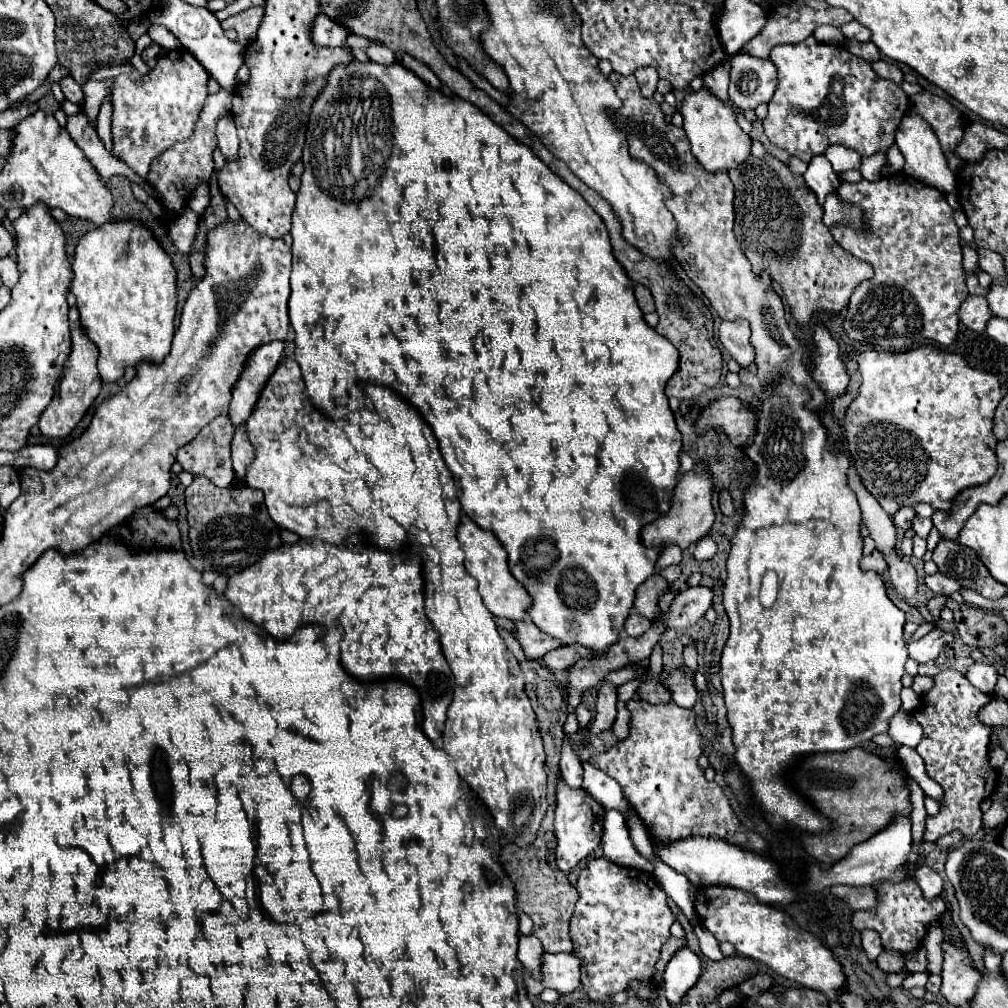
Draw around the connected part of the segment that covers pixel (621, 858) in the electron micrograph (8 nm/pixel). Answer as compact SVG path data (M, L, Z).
M606 811L604 815L604 833L602 833L602 849L604 857L614 861L616 865L624 867L634 867L640 871L650 871L652 873L652 863L646 861L632 845L630 833L624 821L624 815L620 811Z

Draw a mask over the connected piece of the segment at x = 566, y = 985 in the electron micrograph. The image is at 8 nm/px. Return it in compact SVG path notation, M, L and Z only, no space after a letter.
M548 953L546 959L542 959L542 981L526 979L526 989L534 995L538 995L544 987L552 987L562 993L572 993L576 987L580 987L580 959L574 953Z

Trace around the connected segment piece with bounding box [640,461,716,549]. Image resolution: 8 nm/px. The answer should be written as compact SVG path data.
M698 461L694 465L692 471L686 471L686 473L680 473L680 479L678 479L678 485L674 489L674 499L672 499L672 507L670 507L670 513L666 517L660 517L652 523L648 523L644 529L642 529L642 541L644 545L648 547L658 547L660 543L678 543L682 549L690 547L692 543L700 541L712 527L714 519L716 519L716 513L714 513L714 507L712 507L712 495L714 495L714 477L712 477L712 471L710 471L710 465L704 463L704 461Z

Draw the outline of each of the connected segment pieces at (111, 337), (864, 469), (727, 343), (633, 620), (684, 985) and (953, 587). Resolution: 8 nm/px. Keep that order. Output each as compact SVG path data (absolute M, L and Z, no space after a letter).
M116 221L116 223L104 225L102 229L92 229L84 237L80 237L80 241L76 245L74 259L72 259L72 269L74 269L74 279L72 279L70 291L76 295L76 305L78 305L78 311L80 311L80 327L84 331L84 335L94 345L98 345L98 351L100 351L100 355L98 355L98 373L100 373L100 379L104 383L114 383L114 381L118 381L124 375L128 365L138 365L140 361L156 363L156 365L162 363L164 357L170 351L170 343L172 343L172 337L174 337L174 315L176 315L176 301L178 301L176 299L176 271L172 267L170 257L158 245L158 241L152 237L152 233L146 227L142 227L140 223L136 223L136 221Z
M918 345L900 353L868 349L860 353L858 365L862 385L856 399L846 409L842 429L864 487L890 515L902 505L914 505L916 501L948 511L962 489L988 483L996 475L998 461L994 451L998 441L992 427L994 411L1004 393L992 373L974 369L958 353L948 353L934 345Z
M722 321L720 341L730 357L740 363L740 367L748 367L750 363L754 363L756 353L750 345L750 329L746 321Z
M632 611L632 613L630 613L630 617L626 619L624 633L626 633L626 635L630 635L630 637L638 637L638 635L642 635L648 627L650 627L650 621L648 621L646 617L642 617L640 613Z
M682 947L668 961L664 971L664 995L676 1005L684 993L698 981L702 973L702 957L690 947Z
M936 573L936 575L926 575L926 585L934 591L934 593L940 593L940 595L952 595L954 591L962 591L964 587L958 583L958 581L952 581L950 577L942 575L942 573Z

